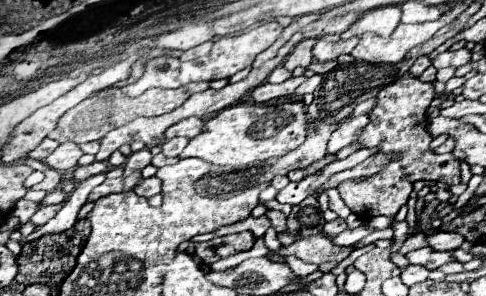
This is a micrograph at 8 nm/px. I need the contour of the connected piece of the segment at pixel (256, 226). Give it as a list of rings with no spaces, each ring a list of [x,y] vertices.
[[[263,214],[259,218],[245,218],[241,222],[235,222],[235,224],[229,224],[229,226],[221,226],[215,230],[215,236],[227,236],[227,234],[233,234],[233,232],[243,232],[243,230],[251,230],[257,238],[261,238],[269,228],[269,218]]]

